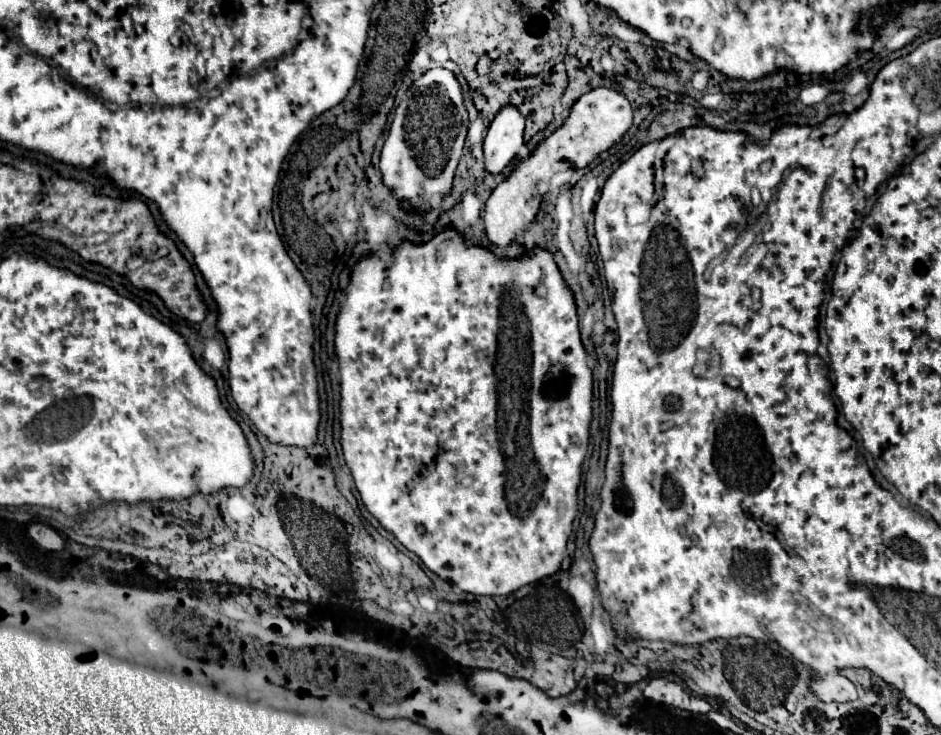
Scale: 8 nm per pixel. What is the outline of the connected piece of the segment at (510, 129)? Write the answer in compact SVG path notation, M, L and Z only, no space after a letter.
M509 105L497 113L483 141L485 171L499 175L513 161L523 145L523 129L525 117L517 111L517 107Z

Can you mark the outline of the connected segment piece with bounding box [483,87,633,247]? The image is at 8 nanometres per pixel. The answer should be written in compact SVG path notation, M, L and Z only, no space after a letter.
M593 89L585 93L571 109L569 119L561 129L537 145L533 155L521 161L515 171L497 185L491 197L485 203L485 233L487 239L497 247L507 247L517 235L523 235L525 229L533 223L543 195L549 191L549 181L553 173L559 171L561 161L571 161L577 169L587 167L603 151L611 149L633 125L633 109L625 95L615 89Z

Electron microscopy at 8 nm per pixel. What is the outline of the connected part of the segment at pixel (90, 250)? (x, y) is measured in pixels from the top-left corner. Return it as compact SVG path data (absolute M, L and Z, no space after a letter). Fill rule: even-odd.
M54 176L51 195L35 205L35 220L47 222L44 239L63 241L83 259L101 263L115 273L125 275L135 287L157 293L169 311L189 321L203 321L207 307L195 283L195 273L177 249L175 241L159 231L155 217L141 199L113 199L99 195L87 181ZM59 218L59 219L58 219Z

